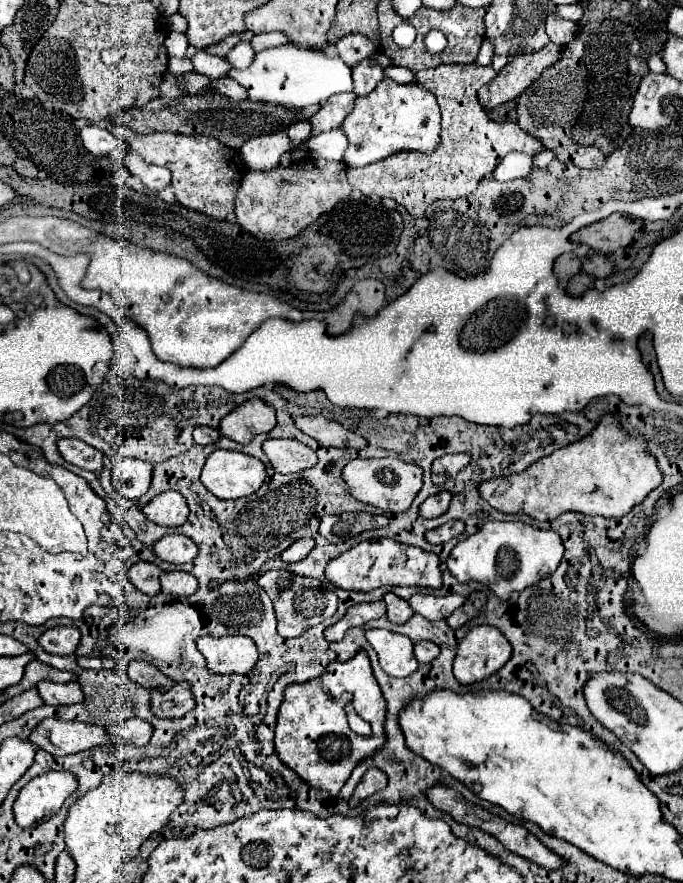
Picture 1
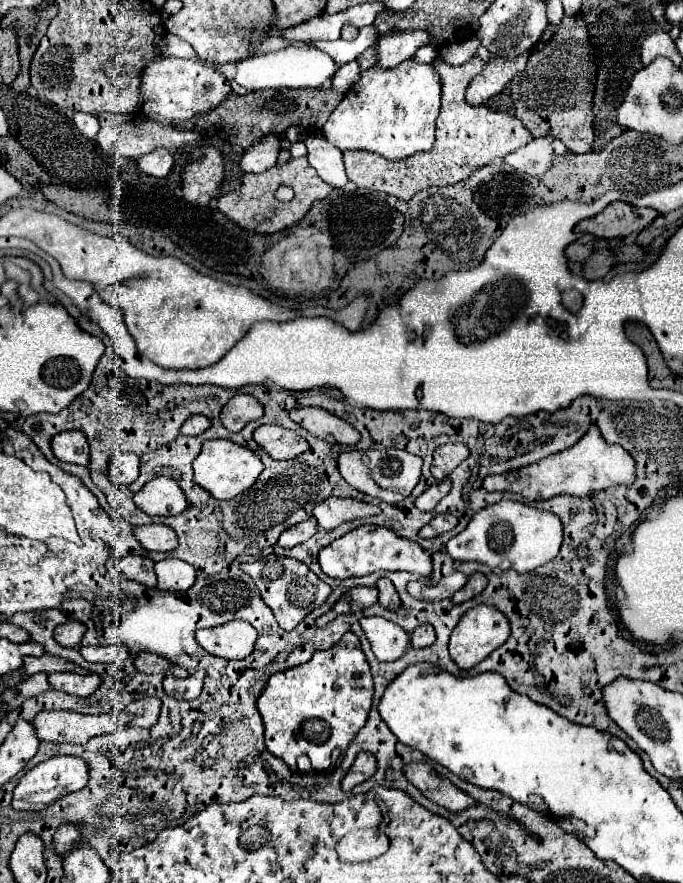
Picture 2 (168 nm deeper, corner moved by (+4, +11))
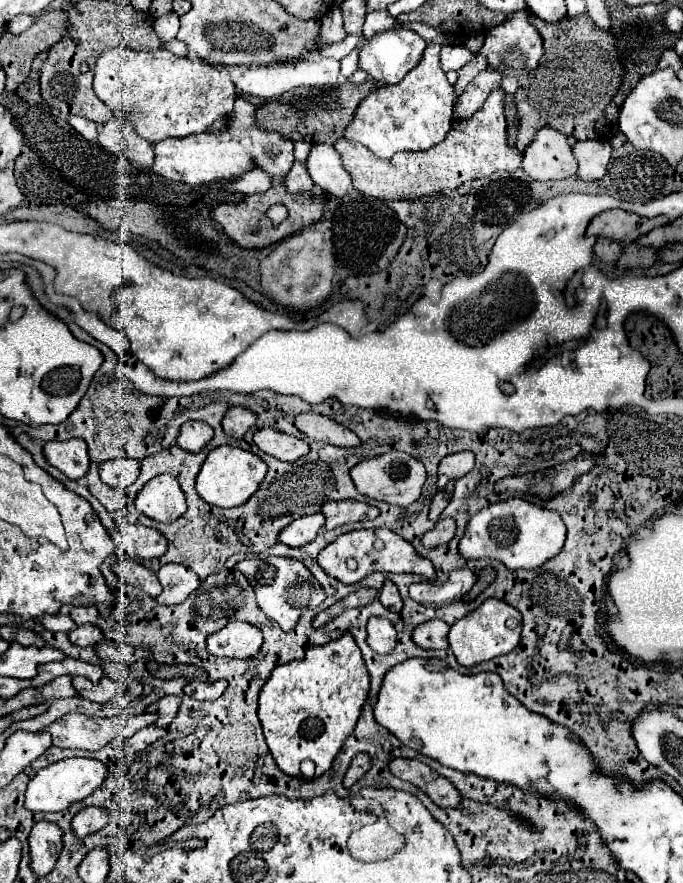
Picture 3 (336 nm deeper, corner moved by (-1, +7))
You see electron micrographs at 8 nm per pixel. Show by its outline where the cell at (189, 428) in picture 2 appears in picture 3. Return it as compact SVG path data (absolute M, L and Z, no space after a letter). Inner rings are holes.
M185 422L177 436L177 444L183 450L199 452L213 438L213 430L205 422Z

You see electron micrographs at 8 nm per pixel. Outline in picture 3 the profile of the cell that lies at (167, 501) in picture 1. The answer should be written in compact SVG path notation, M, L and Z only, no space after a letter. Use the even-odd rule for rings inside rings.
M159 474L135 498L137 510L157 522L175 522L187 512L185 494L173 474Z

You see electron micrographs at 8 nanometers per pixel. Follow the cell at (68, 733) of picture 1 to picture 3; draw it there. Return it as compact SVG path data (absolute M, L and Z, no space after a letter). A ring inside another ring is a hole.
M65 714L63 718L55 720L53 724L47 726L47 732L53 736L53 746L57 748L81 748L81 750L99 750L103 748L107 742L111 742L113 738L129 738L135 732L139 732L141 728L153 724L157 720L157 714L139 714L139 716L131 716L131 718L91 718L85 714Z

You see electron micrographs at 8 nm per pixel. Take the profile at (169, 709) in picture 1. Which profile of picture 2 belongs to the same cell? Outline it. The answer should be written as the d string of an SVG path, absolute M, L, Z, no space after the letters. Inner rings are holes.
M196 670L192 676L188 676L184 680L168 674L164 680L164 690L168 696L172 696L176 700L196 700L202 692L204 678L206 678L206 670Z

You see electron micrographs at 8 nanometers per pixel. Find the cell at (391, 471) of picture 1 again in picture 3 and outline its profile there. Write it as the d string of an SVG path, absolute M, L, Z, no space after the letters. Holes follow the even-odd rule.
M389 452L389 454L369 458L369 460L355 464L351 468L351 478L357 486L357 492L367 498L383 500L391 506L409 506L421 496L421 488L425 484L427 472L425 472L425 466L413 456L405 452Z

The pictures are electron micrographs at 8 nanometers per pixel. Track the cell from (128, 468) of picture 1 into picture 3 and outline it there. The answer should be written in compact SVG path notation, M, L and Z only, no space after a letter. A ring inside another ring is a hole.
M117 458L117 460L107 460L99 466L99 476L105 484L113 488L129 488L137 478L139 478L139 460L133 458Z

